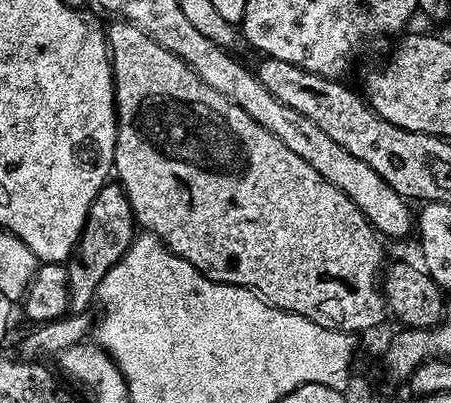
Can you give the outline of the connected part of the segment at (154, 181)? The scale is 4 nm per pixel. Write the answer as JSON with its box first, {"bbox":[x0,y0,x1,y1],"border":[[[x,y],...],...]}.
{"bbox":[106,19,386,334],"border":[[[117,19],[116,24],[108,24],[106,35],[108,37],[108,51],[112,62],[112,80],[116,84],[116,153],[112,159],[115,179],[120,189],[126,194],[126,198],[132,207],[132,213],[136,216],[137,225],[145,233],[157,236],[175,256],[181,256],[190,266],[194,266],[207,280],[213,280],[219,284],[229,284],[239,288],[248,288],[255,292],[262,300],[267,300],[275,308],[281,308],[284,312],[293,312],[302,318],[310,318],[310,322],[318,322],[318,326],[335,328],[341,332],[361,334],[376,328],[386,317],[385,298],[382,291],[382,265],[384,260],[384,248],[379,244],[378,233],[371,222],[358,210],[354,202],[338,186],[326,182],[294,150],[286,150],[283,142],[278,142],[270,130],[258,126],[242,106],[230,102],[226,94],[218,94],[218,90],[206,86],[190,70],[182,58],[170,54],[154,38],[150,38],[138,26],[129,24],[128,21]]]}

